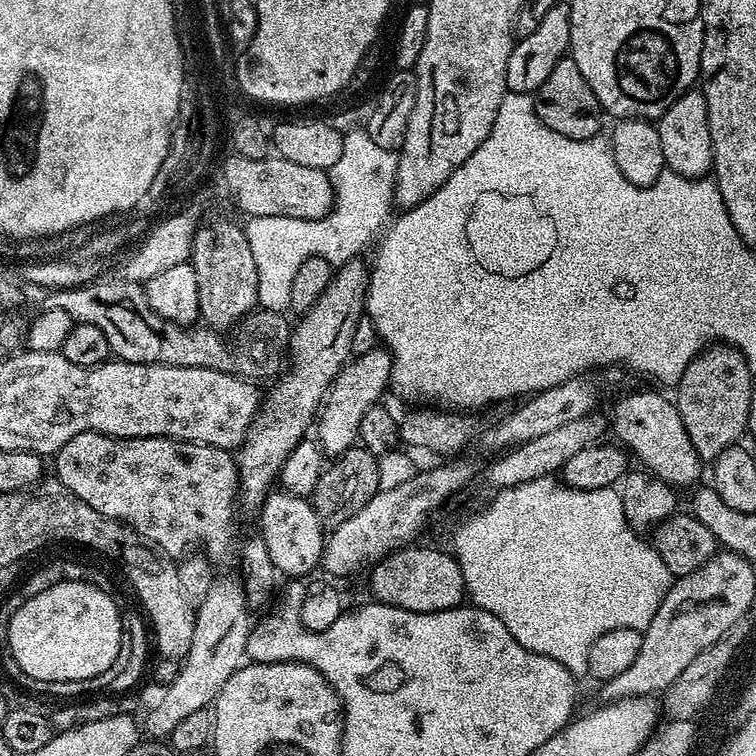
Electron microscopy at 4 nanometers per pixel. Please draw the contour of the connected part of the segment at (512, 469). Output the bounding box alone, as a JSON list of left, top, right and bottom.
[488,414,610,489]

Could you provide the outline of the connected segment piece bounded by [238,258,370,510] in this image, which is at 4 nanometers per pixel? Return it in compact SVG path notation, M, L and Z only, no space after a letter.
M357 258L349 260L347 264L339 265L333 271L328 288L318 298L315 306L309 312L303 313L297 319L300 321L294 324L294 331L290 336L292 365L289 366L288 373L286 373L286 368L283 375L275 381L275 383L277 382L276 389L269 396L267 393L260 411L256 414L256 421L252 423L251 430L238 449L238 467L240 470L238 500L243 507L245 504L246 507L252 508L252 510L259 509L264 499L268 497L268 493L273 491L289 454L309 435L310 429L313 427L322 407L322 401L328 394L328 387L332 385L334 378L340 373L340 369L348 363L352 356L354 326L358 326L358 322L365 315L366 301L368 299L370 268L367 263L363 264L362 261L363 259Z

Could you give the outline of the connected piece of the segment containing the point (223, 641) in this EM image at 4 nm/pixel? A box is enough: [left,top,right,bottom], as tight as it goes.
[142,579,253,737]

